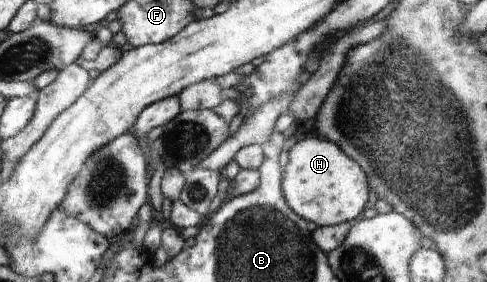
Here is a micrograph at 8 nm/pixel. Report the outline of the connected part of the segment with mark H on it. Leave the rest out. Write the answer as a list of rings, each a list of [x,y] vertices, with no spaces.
[[[320,136],[304,138],[292,146],[281,187],[288,206],[317,227],[355,222],[370,198],[367,174],[360,165],[337,144]]]

